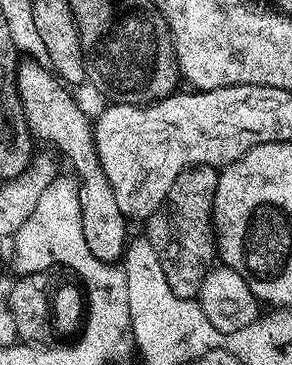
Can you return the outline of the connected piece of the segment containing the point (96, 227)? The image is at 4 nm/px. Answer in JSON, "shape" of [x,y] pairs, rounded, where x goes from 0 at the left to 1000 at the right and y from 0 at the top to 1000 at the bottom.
{"shape":[[[110,162],[72,164],[62,195],[62,255],[75,271],[96,353],[127,389],[168,386],[233,438],[243,471],[274,501],[281,567],[281,644],[308,699],[339,715],[397,721],[421,707],[425,677],[445,658],[442,608],[404,578],[404,545],[390,545],[390,512],[349,468],[349,436],[336,436],[322,332],[288,312],[288,299],[233,258],[236,247],[147,175]]]}

